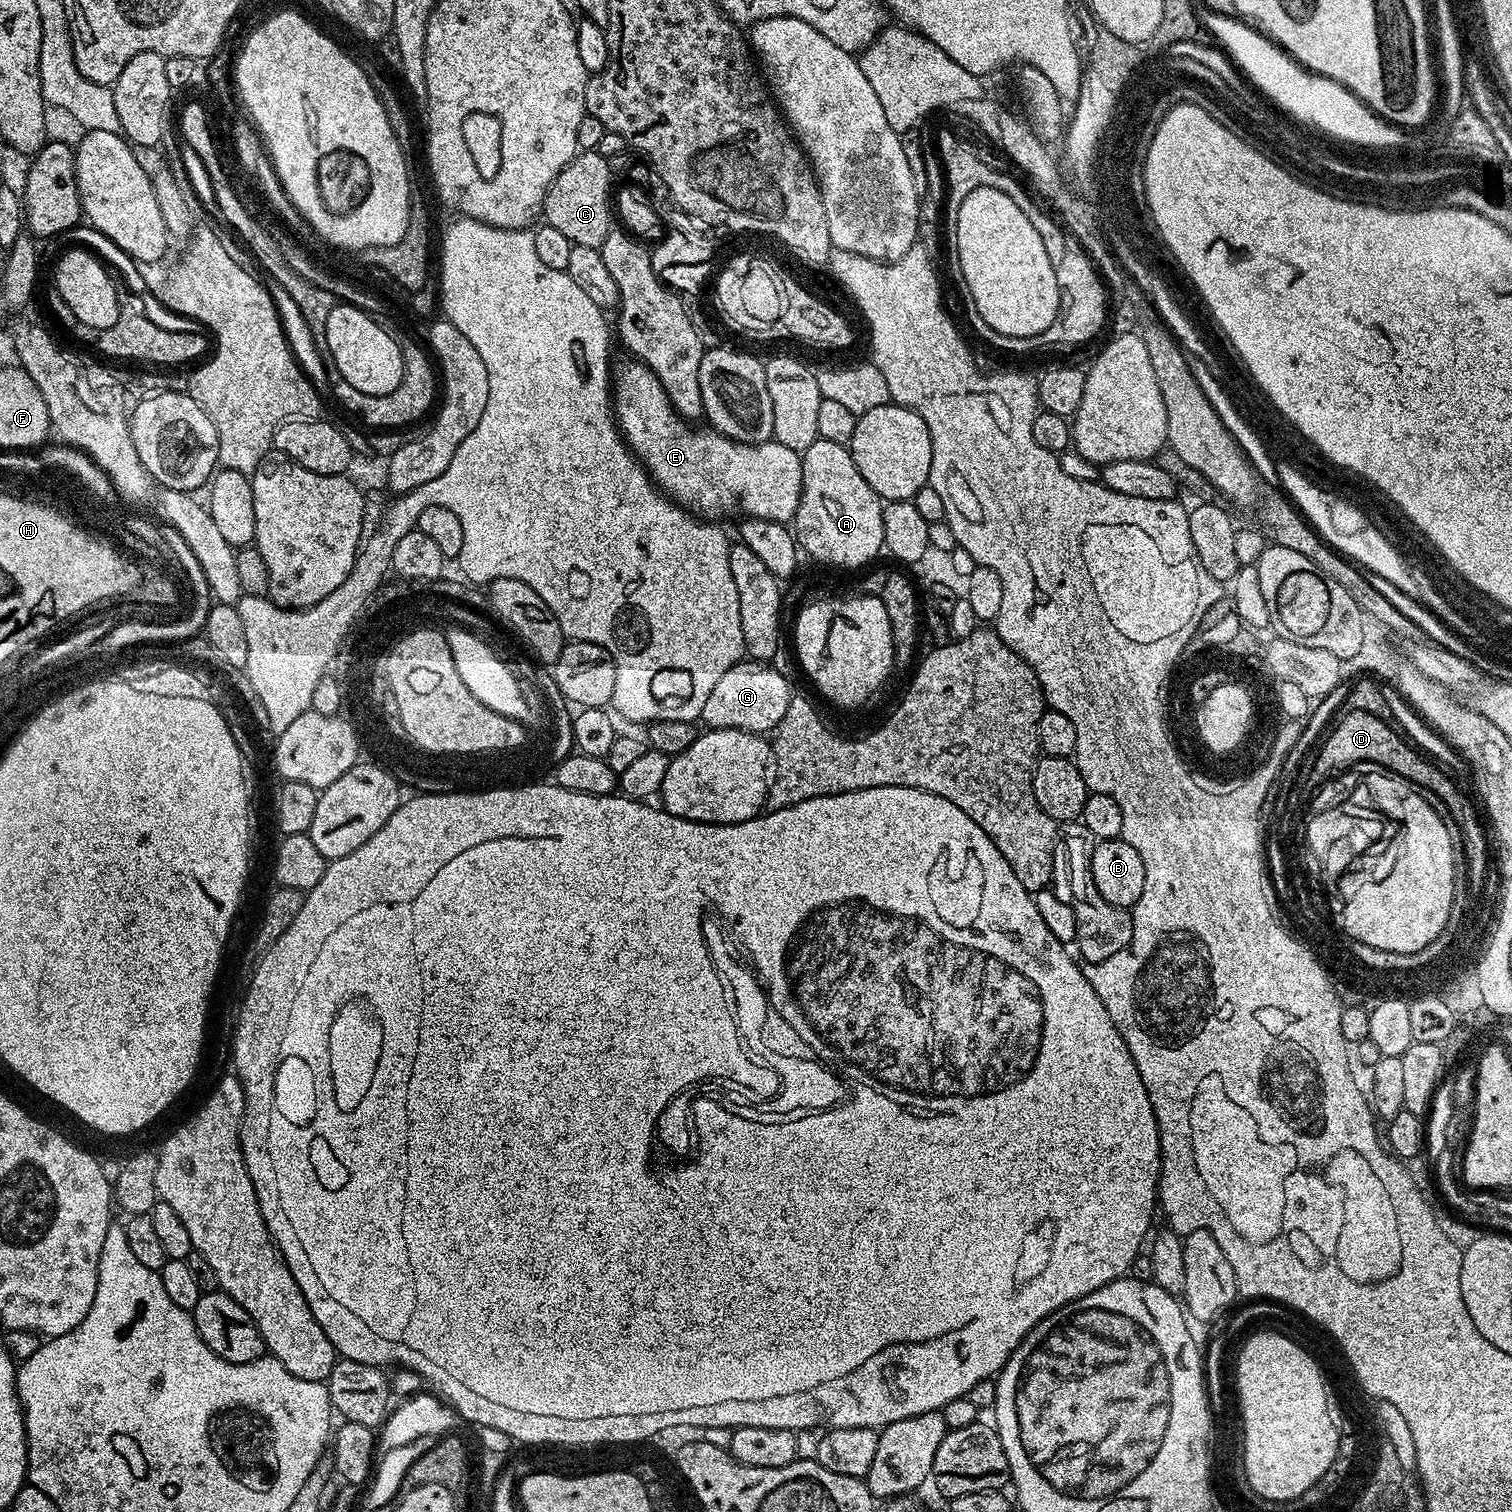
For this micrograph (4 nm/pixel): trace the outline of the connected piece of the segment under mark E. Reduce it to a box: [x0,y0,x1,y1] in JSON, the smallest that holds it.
[610,358,802,525]

